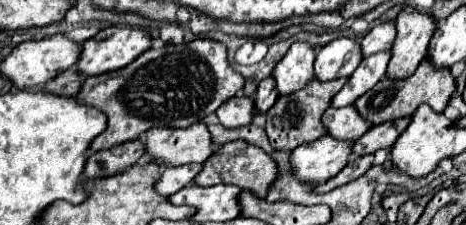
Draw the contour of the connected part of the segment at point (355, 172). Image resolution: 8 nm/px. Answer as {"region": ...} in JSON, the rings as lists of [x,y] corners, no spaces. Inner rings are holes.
{"region":[[[371,154],[359,156],[359,158],[351,160],[335,178],[331,178],[331,180],[327,180],[325,184],[317,186],[315,192],[331,192],[333,188],[339,188],[339,186],[343,186],[343,184],[347,184],[347,182],[351,182],[351,180],[357,180],[357,178],[363,176],[371,166],[373,166],[373,156],[371,156]]]}

